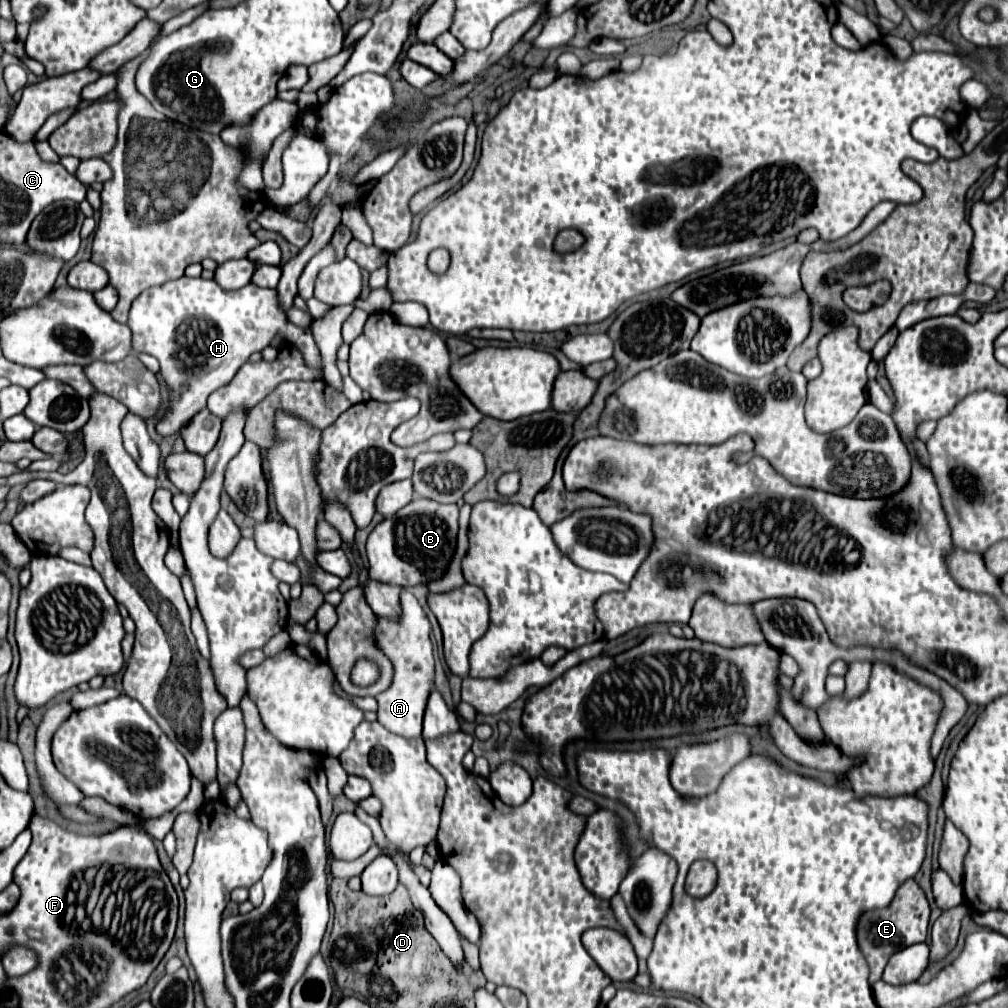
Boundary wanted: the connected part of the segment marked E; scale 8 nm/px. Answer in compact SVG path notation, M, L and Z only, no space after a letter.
M913 879L905 881L901 889L897 889L895 899L889 907L867 911L861 917L857 927L857 941L871 967L871 977L869 977L871 983L881 979L881 973L895 951L909 947L913 943L923 943L927 939L927 923L929 923L929 903L923 889Z

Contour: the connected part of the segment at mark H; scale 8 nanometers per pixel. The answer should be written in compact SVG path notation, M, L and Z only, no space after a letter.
M181 277L143 291L131 305L127 325L133 331L133 351L149 353L159 361L159 375L171 391L171 411L157 423L161 435L181 429L207 405L207 397L225 387L241 365L253 353L263 351L277 333L301 349L309 367L321 369L321 353L311 329L287 323L277 305L277 291L255 287L253 283L237 291L225 291L215 279Z

